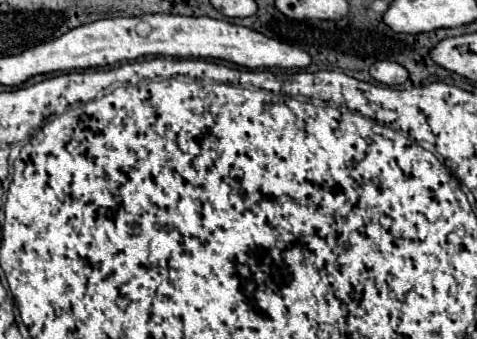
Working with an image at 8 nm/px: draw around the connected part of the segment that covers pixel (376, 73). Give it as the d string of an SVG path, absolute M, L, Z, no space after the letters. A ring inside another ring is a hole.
M376 61L370 67L370 75L382 85L402 85L410 77L410 73L394 61Z

